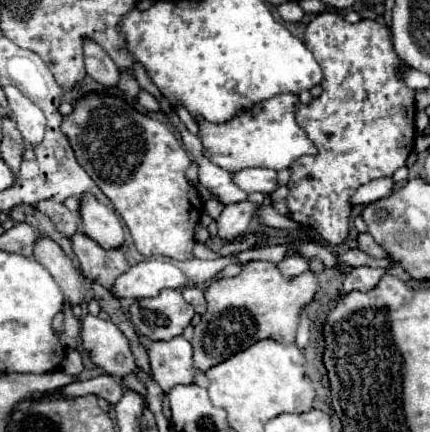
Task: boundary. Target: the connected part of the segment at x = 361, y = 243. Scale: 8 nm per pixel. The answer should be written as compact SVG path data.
M364 233L358 237L358 249L372 255L372 257L386 257L386 251L372 239L372 235Z

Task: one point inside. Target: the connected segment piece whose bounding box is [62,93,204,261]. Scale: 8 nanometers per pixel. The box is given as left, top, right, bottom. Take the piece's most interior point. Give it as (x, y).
(138, 163)

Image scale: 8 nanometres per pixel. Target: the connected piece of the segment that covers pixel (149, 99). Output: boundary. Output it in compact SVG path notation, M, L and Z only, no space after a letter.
M140 91L140 95L138 95L138 103L140 103L148 113L158 113L158 111L160 111L158 101L156 101L150 93L146 93L146 91Z

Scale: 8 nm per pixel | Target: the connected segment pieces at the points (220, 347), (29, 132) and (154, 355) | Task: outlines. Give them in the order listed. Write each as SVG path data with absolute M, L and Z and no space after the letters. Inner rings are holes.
M250 261L236 277L216 279L206 289L208 309L202 321L194 327L194 367L208 371L216 363L230 359L260 339L276 339L278 343L294 343L300 311L314 299L318 279L312 271L306 271L292 281L284 279L276 265L266 261Z
M6 85L4 93L8 97L8 105L18 123L24 143L34 145L34 147L40 145L44 139L44 131L46 131L46 117L40 111L40 107L28 97L24 97L14 85Z
M182 335L170 341L152 341L148 347L148 357L152 377L162 391L170 391L180 383L194 383L192 345Z

